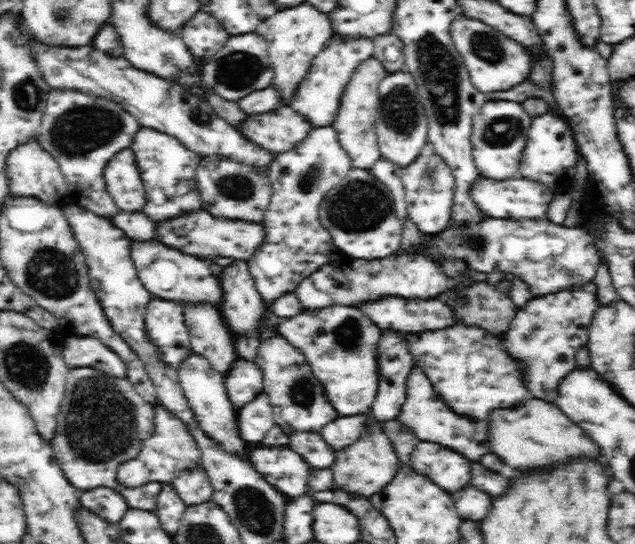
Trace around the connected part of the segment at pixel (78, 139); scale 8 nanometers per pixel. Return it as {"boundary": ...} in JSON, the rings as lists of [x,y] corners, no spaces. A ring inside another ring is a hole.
{"boundary":[[[51,89],[34,140],[56,158],[68,183],[67,194],[73,197],[75,204],[112,219],[120,209],[114,204],[114,198],[109,196],[104,169],[113,154],[132,146],[133,138],[140,129],[137,118],[120,104],[109,102],[109,98],[93,97],[93,94],[69,89]]]}

